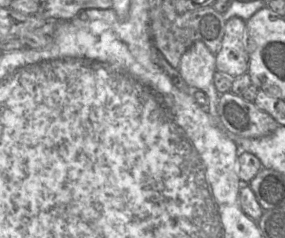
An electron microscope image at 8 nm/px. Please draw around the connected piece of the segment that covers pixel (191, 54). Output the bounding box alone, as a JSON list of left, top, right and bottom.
[178,41,223,129]

